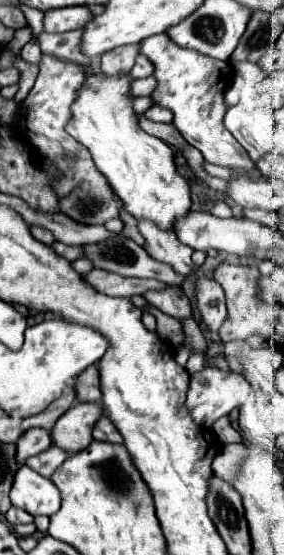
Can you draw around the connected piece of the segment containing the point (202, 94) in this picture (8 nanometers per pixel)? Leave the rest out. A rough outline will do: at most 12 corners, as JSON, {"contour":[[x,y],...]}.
{"contour":[[142,41],[156,105],[208,163],[254,169],[224,127],[232,65]]}

